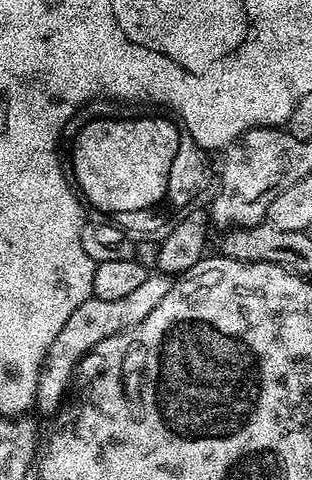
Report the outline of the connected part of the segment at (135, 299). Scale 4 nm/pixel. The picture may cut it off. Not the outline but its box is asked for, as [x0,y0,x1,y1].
[35,271,170,413]

